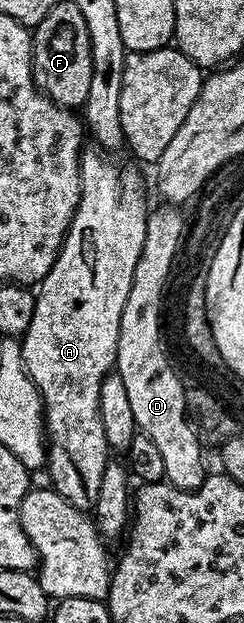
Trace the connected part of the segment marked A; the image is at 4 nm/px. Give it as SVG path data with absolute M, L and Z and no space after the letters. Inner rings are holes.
M100 149L85 150L80 156L80 200L78 209L68 226L68 232L64 234L64 243L60 246L60 252L56 255L54 265L50 273L41 279L38 290L35 292L36 304L34 305L34 317L30 317L30 325L24 330L22 336L22 357L24 368L34 381L34 385L40 391L40 397L44 401L44 414L42 427L46 432L48 444L48 462L46 472L52 478L51 486L63 499L70 501L79 511L91 512L98 501L98 489L102 485L102 473L110 461L110 448L106 441L106 433L102 429L102 417L98 409L98 389L102 389L102 381L108 375L113 374L116 366L116 350L118 349L118 333L122 325L122 309L126 309L126 297L130 297L130 285L134 281L134 265L138 265L140 246L146 241L146 225L150 214L150 206L144 199L140 199L140 184L144 179L132 167L119 167L111 154Z

